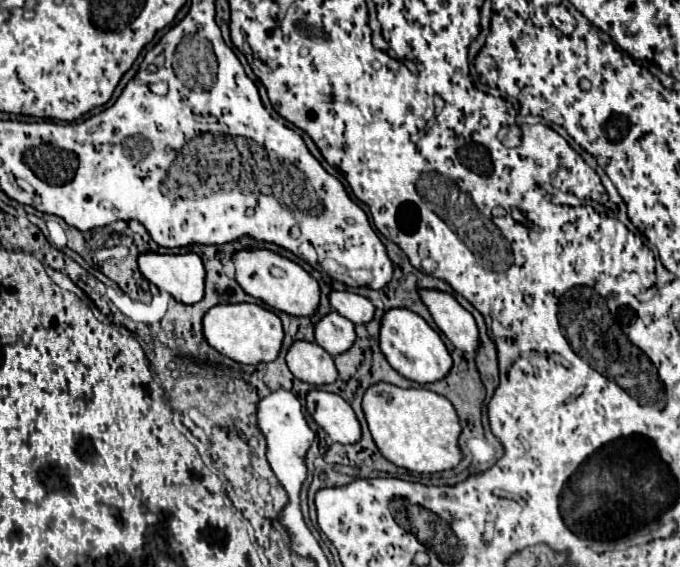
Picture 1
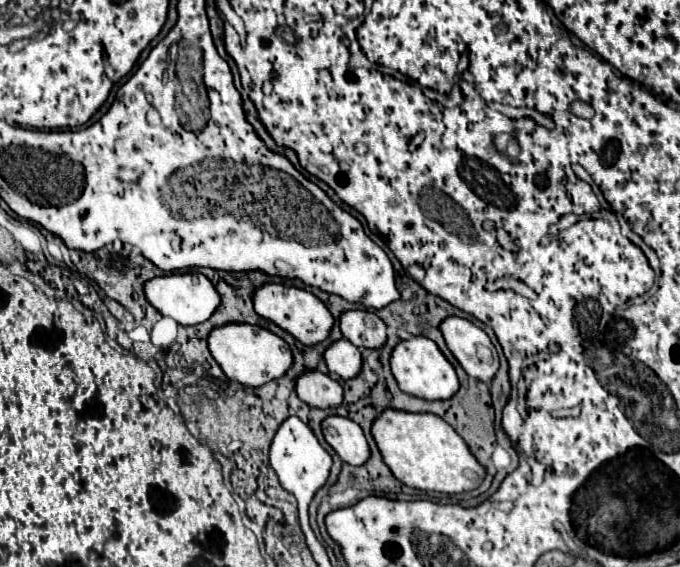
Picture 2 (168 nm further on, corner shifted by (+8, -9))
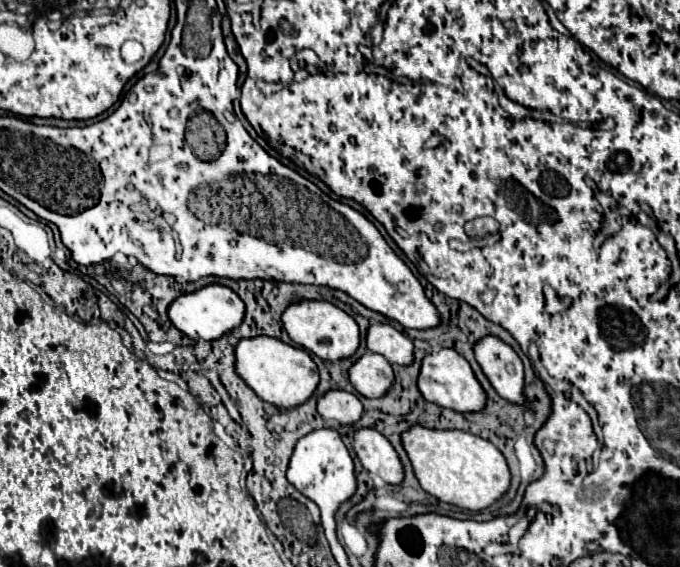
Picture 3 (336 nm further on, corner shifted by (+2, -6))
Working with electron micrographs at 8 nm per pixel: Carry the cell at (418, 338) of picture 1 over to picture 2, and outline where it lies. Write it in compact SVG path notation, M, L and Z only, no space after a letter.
M415 336L395 346L391 354L391 372L405 394L423 400L451 400L459 390L459 380L453 364L443 356L437 344L433 340L427 340L425 336Z

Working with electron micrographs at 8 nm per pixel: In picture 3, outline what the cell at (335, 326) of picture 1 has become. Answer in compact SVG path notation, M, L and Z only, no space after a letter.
M365 353L349 367L349 381L361 395L377 399L389 391L393 371L385 357L377 353Z

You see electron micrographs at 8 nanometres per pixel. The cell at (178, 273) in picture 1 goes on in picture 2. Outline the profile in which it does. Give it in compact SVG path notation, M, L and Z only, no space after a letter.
M169 274L153 278L145 284L145 296L161 316L169 316L181 326L195 326L209 320L215 308L221 304L219 292L203 274Z

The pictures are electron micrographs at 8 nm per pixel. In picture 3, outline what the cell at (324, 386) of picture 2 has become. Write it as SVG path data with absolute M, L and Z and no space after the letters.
M329 389L325 395L317 399L317 413L327 421L347 425L355 423L361 417L363 405L353 393L347 393L343 389Z

